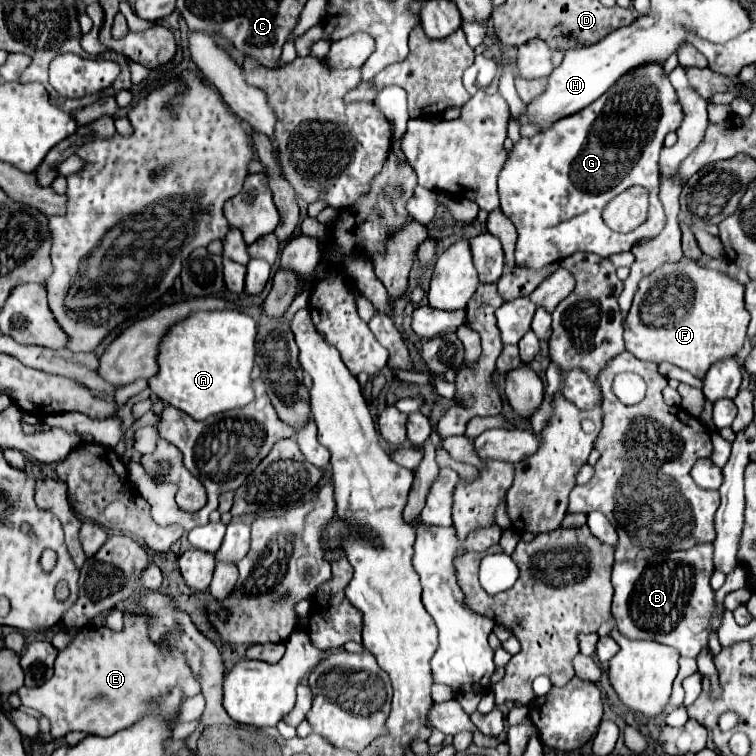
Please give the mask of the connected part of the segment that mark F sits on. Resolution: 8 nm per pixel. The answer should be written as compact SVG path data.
M693 260L665 264L657 272L649 274L639 284L639 292L635 294L633 306L625 318L625 346L639 360L653 362L671 362L697 378L703 378L711 364L719 360L733 358L745 342L745 332L749 324L749 312L743 302L743 284L737 280L709 268L697 266Z

